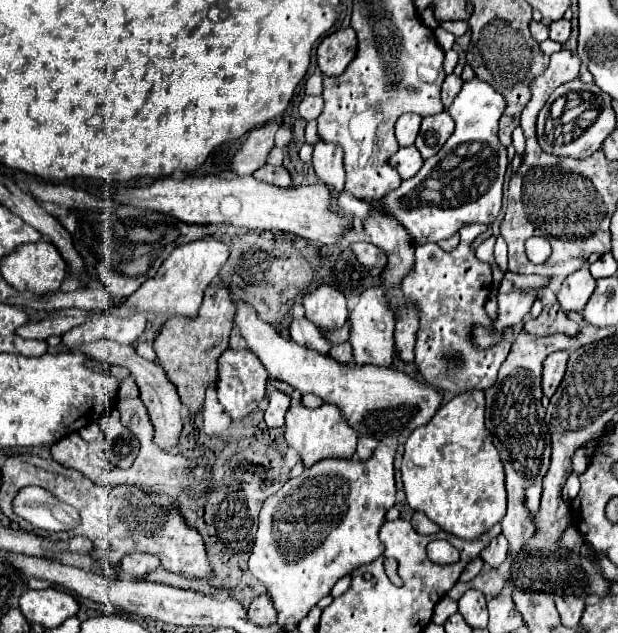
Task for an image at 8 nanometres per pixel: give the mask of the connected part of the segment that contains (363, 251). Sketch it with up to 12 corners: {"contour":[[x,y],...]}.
{"contour":[[355,242],[351,250],[365,268],[385,268],[387,254],[369,242]]}

